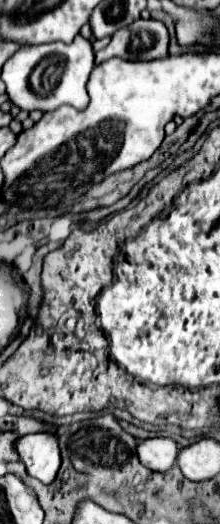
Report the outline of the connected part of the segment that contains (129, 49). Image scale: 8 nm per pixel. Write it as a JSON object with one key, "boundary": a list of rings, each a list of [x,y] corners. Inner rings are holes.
{"boundary":[[[138,20],[128,28],[120,28],[112,42],[96,52],[96,64],[110,58],[122,58],[130,62],[146,62],[168,56],[168,30],[158,20]]]}

